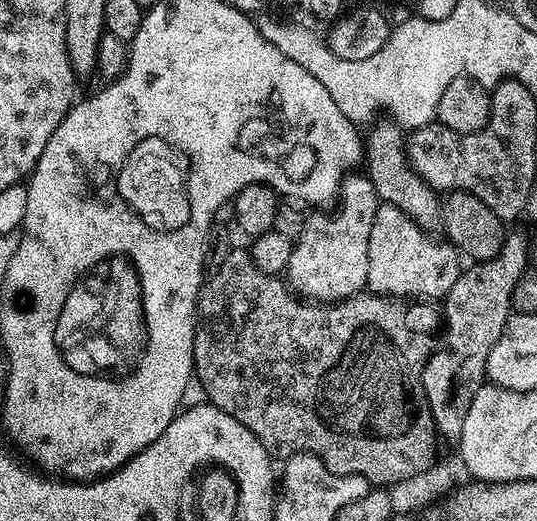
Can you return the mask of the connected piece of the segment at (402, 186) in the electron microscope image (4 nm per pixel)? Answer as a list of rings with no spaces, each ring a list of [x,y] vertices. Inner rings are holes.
[[[379,119],[364,136],[364,172],[370,177],[381,203],[404,210],[404,214],[408,214],[408,218],[412,218],[423,230],[437,229],[442,222],[440,196],[410,164],[410,157],[406,154],[407,139],[407,133],[393,120]]]

